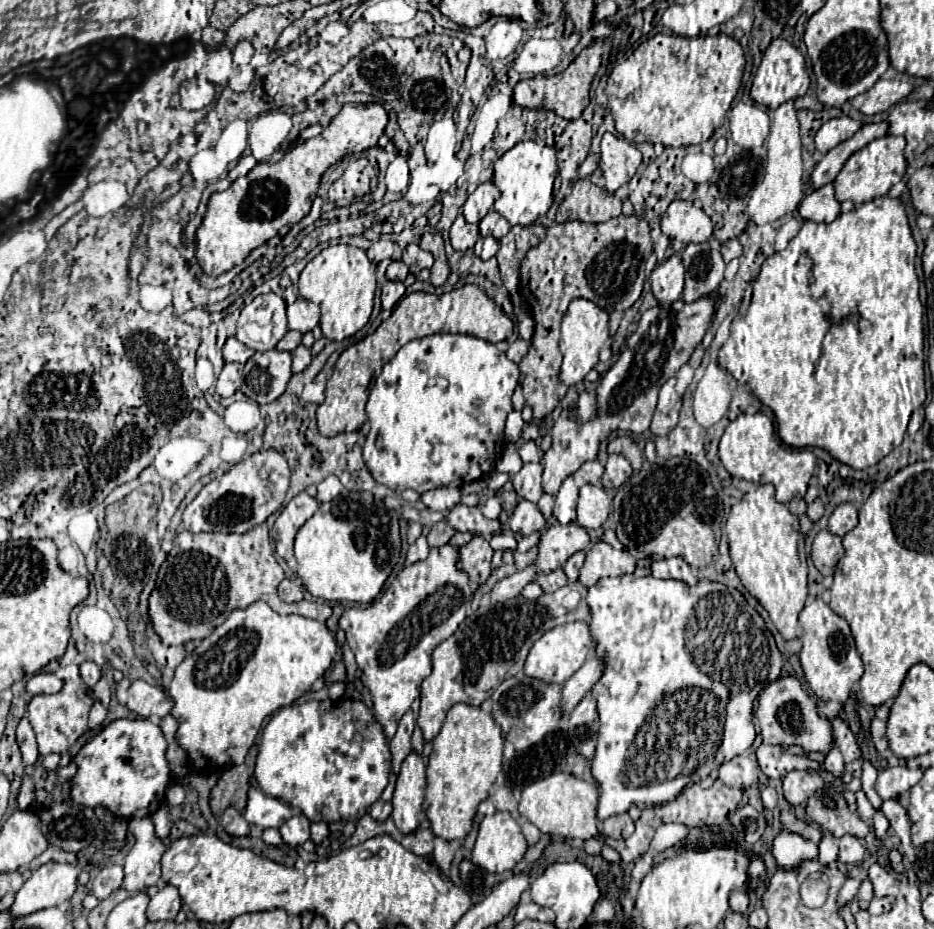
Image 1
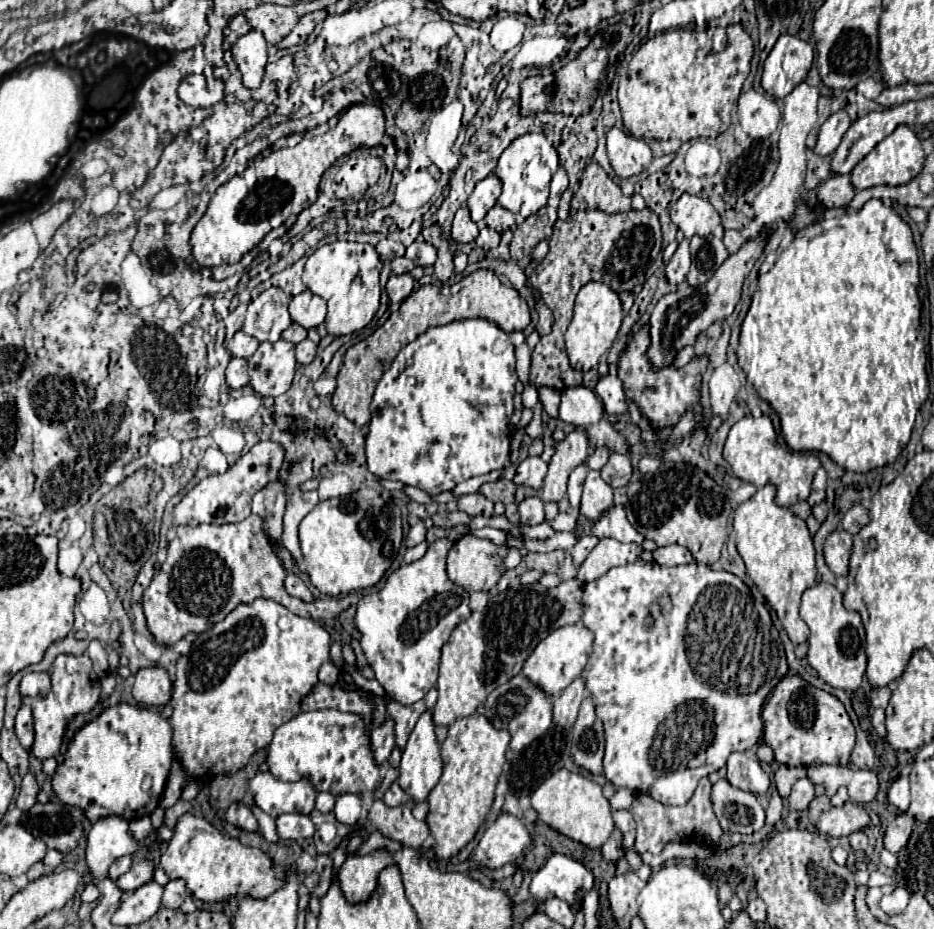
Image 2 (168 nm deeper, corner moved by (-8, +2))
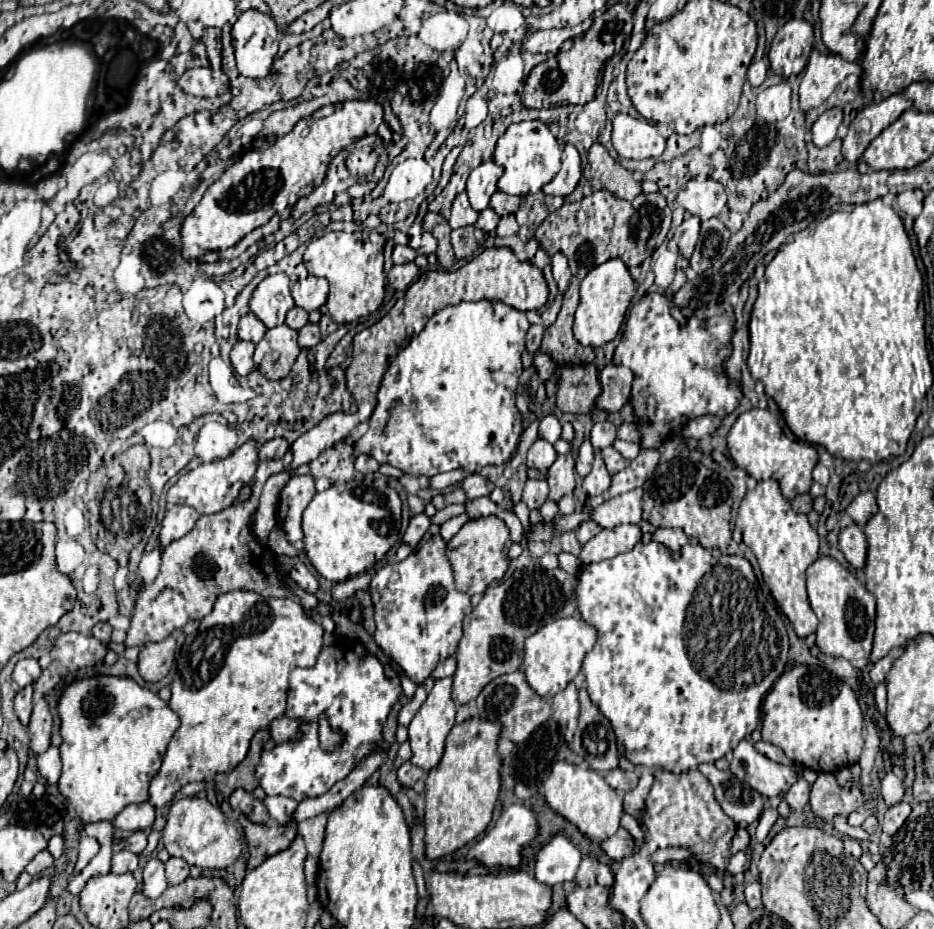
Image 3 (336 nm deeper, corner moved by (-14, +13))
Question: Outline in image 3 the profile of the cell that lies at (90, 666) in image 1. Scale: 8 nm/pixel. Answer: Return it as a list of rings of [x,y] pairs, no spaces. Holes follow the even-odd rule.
[[[101,621],[101,623],[97,623],[97,625],[93,627],[91,635],[93,635],[93,637],[97,637],[99,641],[107,643],[107,641],[111,639],[111,625],[109,625],[109,623],[103,623],[103,621]]]

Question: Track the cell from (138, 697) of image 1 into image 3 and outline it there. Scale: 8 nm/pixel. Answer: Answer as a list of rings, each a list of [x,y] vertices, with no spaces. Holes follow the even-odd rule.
[[[167,637],[159,643],[147,643],[139,653],[139,673],[145,681],[161,681],[173,663],[175,637]]]

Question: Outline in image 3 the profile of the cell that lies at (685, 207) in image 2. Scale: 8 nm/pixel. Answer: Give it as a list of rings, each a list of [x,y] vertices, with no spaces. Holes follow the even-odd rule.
[[[691,179],[685,189],[679,193],[679,205],[691,213],[697,215],[701,221],[717,217],[727,203],[725,187],[715,179],[697,181]]]

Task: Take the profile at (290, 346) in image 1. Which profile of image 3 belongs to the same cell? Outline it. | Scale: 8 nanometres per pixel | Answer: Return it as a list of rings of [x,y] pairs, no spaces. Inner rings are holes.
[[[293,307],[293,309],[287,313],[287,319],[285,319],[285,323],[287,323],[291,329],[301,329],[303,325],[307,325],[307,323],[309,323],[307,315],[309,315],[309,313],[307,313],[305,309]]]

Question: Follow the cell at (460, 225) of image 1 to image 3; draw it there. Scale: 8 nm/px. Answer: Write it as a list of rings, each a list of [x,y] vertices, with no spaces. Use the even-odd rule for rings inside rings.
[[[459,193],[455,199],[453,199],[453,207],[451,207],[451,217],[449,217],[449,225],[451,229],[459,229],[459,227],[467,227],[467,225],[473,225],[477,221],[479,213],[471,209],[469,205],[469,199],[467,199],[467,193]]]

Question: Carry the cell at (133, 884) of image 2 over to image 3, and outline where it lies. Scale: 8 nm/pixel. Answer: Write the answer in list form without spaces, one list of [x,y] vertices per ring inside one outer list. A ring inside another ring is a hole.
[[[127,849],[117,851],[111,859],[111,873],[133,873],[139,865],[139,857]]]

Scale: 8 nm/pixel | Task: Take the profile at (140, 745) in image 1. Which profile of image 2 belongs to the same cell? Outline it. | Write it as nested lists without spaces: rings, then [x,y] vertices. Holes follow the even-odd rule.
[[[117,704],[75,734],[67,748],[65,762],[53,774],[53,790],[61,802],[83,808],[91,822],[111,814],[137,820],[151,816],[159,806],[171,762],[173,746],[169,722],[149,708]],[[145,776],[153,776],[153,784],[147,790],[143,790]]]

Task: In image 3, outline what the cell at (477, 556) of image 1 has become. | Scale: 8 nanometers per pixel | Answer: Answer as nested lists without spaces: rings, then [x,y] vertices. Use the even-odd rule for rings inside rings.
[[[489,515],[489,517],[469,519],[459,529],[459,533],[453,535],[453,539],[447,543],[447,559],[453,567],[455,587],[467,595],[475,595],[483,593],[491,581],[501,579],[509,565],[507,551],[511,543],[513,541],[509,539],[509,529],[499,517]]]

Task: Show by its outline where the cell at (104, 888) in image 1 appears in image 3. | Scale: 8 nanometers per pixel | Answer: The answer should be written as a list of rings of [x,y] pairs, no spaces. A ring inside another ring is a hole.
[[[135,831],[127,841],[125,841],[125,849],[131,853],[141,853],[147,845],[147,831]]]

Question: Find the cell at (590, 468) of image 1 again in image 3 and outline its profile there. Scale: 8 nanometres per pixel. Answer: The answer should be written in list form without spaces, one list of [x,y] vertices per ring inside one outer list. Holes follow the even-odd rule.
[[[597,421],[591,429],[591,443],[595,449],[609,447],[615,441],[617,427],[611,421]]]

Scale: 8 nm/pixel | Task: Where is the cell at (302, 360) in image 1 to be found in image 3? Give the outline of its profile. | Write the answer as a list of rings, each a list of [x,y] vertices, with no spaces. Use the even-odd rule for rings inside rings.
[[[307,323],[303,329],[299,329],[299,347],[315,347],[321,341],[319,325]]]

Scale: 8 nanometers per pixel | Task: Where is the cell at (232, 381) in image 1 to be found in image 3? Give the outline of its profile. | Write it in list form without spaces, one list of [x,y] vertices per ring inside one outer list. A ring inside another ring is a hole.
[[[237,341],[231,349],[231,363],[239,375],[249,375],[255,369],[253,363],[253,343]]]

